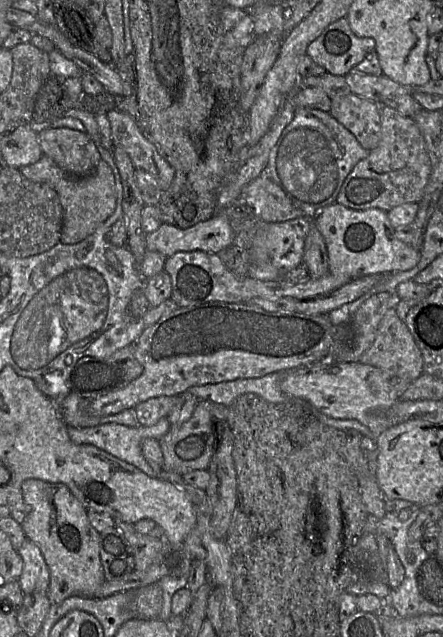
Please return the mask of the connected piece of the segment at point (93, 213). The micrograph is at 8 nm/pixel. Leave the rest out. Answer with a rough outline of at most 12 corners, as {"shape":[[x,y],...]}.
{"shape":[[46,156],[19,170],[47,184],[63,207],[62,244],[81,242],[115,211],[102,159],[68,175]]}

